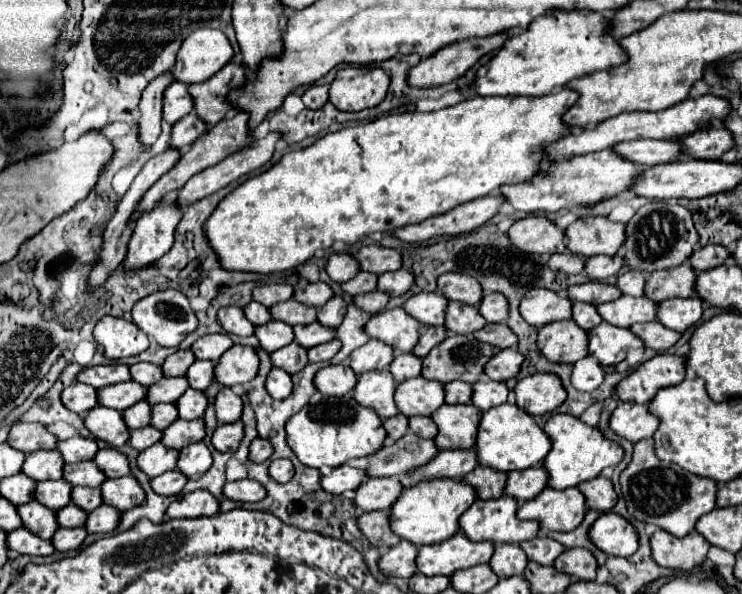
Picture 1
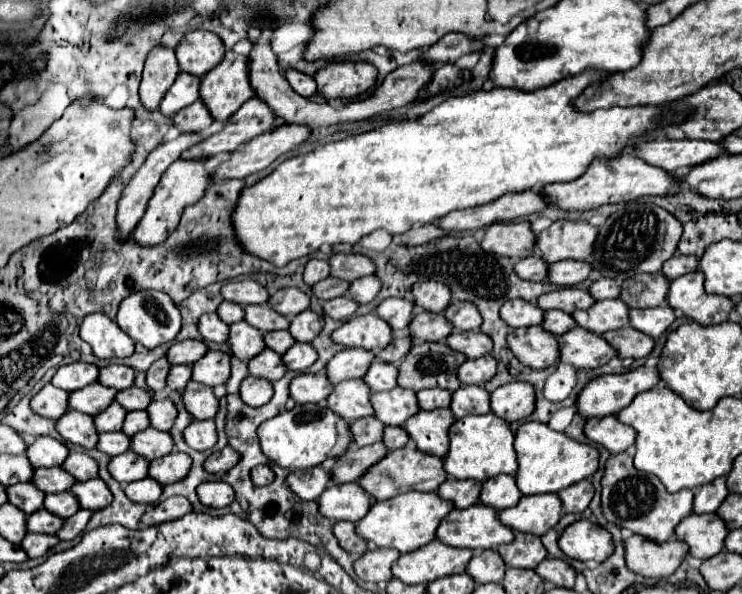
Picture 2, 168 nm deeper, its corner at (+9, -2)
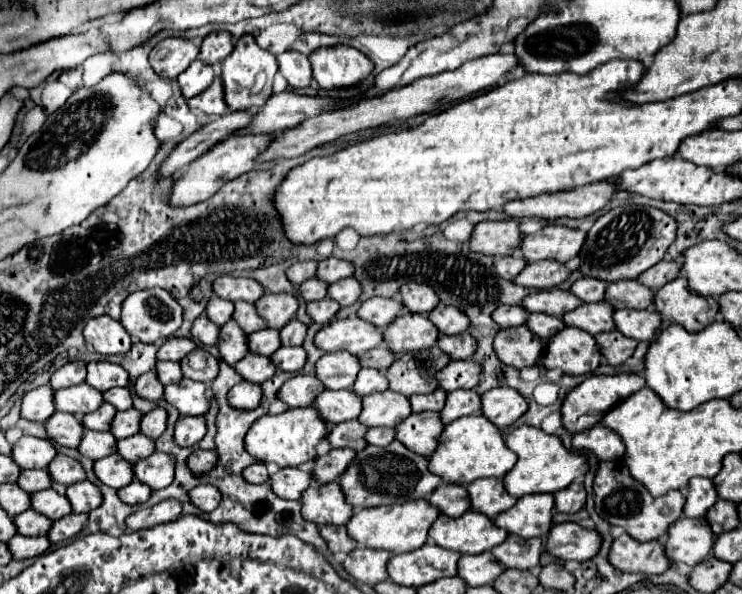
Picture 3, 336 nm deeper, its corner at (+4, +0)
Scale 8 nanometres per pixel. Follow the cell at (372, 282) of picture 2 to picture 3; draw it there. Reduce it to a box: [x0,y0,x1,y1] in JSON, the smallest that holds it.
[329,277,361,307]

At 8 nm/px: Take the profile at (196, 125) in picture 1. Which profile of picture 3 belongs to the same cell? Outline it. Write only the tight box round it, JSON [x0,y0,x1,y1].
[187,75,227,115]

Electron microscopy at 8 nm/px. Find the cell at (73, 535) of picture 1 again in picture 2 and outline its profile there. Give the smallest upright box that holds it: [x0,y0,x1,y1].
[20,533,60,559]

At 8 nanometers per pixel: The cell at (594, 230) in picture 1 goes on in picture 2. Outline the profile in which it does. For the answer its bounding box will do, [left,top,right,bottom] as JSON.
[536,221,598,263]

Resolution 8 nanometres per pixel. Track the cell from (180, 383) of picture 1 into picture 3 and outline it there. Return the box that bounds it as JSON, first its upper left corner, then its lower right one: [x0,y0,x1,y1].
[103,387,133,411]

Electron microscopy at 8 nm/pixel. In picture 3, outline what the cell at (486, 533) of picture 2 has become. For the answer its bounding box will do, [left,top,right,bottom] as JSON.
[429,511,509,555]

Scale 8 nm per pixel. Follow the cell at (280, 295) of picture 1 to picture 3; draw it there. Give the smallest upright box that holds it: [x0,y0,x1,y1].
[213,275,263,303]

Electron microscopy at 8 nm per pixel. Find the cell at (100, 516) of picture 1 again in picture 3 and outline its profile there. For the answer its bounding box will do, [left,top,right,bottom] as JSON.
[47,513,89,543]

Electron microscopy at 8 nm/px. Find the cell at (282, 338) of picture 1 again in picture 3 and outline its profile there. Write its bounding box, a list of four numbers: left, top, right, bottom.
[217,319,249,365]

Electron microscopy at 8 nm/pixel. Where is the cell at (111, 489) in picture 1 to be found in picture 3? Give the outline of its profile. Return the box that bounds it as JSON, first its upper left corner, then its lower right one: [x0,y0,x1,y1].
[67,479,103,513]

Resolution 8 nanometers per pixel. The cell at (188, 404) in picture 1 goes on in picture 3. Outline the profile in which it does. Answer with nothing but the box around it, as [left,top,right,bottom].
[141,407,167,439]

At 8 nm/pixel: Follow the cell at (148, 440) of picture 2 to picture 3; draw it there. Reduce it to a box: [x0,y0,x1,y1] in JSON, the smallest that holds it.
[117,433,155,465]

